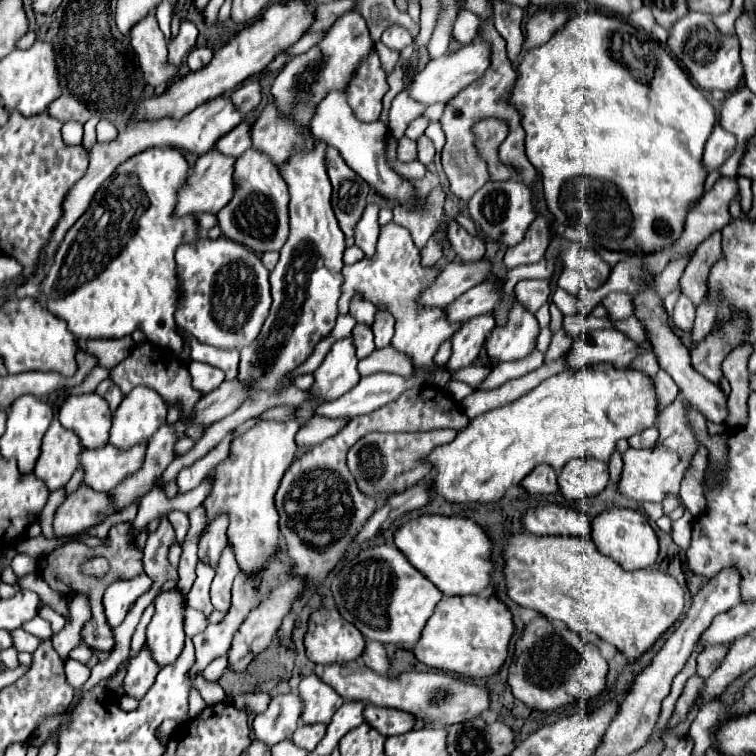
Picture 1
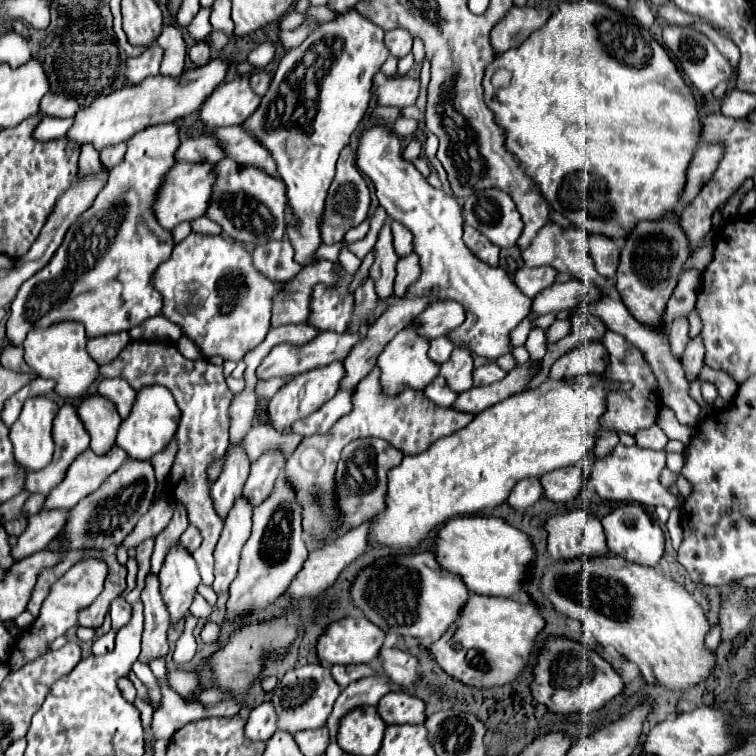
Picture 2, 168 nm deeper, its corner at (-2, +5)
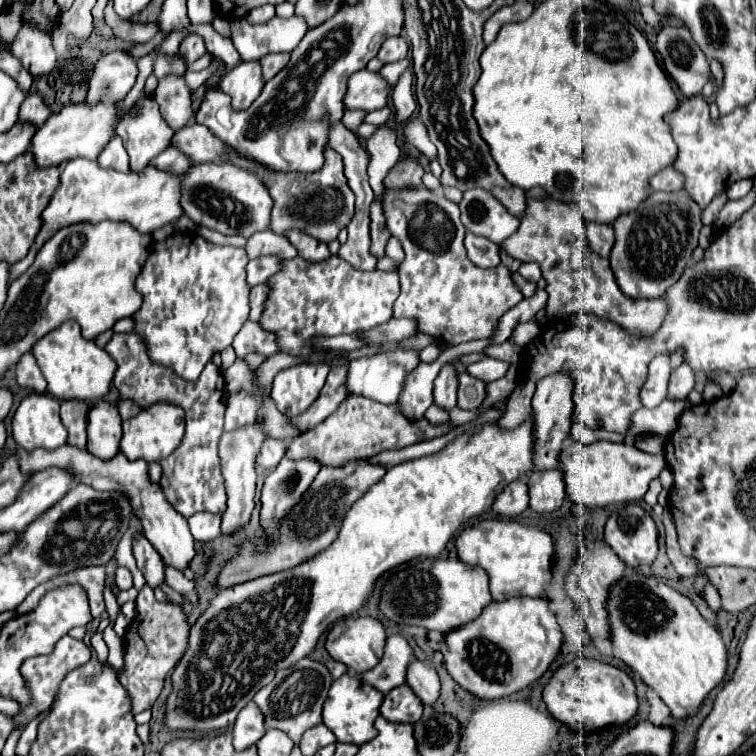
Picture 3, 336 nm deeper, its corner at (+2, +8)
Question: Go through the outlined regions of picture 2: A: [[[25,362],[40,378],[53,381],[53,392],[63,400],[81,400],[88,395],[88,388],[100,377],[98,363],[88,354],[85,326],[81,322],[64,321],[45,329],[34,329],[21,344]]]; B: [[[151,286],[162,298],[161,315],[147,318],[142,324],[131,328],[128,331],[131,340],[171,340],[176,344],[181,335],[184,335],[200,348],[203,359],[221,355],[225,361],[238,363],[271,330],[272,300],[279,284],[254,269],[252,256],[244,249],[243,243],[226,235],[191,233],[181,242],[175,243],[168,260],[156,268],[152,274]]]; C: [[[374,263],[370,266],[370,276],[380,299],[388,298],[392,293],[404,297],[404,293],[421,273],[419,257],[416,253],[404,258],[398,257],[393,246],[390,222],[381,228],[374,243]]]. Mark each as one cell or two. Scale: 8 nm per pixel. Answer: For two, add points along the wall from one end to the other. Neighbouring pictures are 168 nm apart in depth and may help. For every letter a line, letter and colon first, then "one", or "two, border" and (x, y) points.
A: one
B: two, border (160, 315), (175, 323), (180, 328), (181, 334)
C: two, border (399, 257), (394, 266), (393, 292)

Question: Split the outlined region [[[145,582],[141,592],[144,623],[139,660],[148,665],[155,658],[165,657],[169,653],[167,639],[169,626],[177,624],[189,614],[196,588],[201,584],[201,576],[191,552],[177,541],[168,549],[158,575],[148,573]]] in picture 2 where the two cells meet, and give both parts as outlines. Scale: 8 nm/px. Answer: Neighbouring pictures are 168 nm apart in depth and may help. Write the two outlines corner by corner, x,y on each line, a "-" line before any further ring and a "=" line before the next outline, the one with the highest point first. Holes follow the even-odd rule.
180,541
168,549
158,578
160,593
171,614
171,623
177,624
189,614
196,588
201,584
197,564
191,552
=
148,573
145,582
141,592
144,623
139,660
148,665
155,658
165,657
169,653
167,633
172,623
160,593
158,575

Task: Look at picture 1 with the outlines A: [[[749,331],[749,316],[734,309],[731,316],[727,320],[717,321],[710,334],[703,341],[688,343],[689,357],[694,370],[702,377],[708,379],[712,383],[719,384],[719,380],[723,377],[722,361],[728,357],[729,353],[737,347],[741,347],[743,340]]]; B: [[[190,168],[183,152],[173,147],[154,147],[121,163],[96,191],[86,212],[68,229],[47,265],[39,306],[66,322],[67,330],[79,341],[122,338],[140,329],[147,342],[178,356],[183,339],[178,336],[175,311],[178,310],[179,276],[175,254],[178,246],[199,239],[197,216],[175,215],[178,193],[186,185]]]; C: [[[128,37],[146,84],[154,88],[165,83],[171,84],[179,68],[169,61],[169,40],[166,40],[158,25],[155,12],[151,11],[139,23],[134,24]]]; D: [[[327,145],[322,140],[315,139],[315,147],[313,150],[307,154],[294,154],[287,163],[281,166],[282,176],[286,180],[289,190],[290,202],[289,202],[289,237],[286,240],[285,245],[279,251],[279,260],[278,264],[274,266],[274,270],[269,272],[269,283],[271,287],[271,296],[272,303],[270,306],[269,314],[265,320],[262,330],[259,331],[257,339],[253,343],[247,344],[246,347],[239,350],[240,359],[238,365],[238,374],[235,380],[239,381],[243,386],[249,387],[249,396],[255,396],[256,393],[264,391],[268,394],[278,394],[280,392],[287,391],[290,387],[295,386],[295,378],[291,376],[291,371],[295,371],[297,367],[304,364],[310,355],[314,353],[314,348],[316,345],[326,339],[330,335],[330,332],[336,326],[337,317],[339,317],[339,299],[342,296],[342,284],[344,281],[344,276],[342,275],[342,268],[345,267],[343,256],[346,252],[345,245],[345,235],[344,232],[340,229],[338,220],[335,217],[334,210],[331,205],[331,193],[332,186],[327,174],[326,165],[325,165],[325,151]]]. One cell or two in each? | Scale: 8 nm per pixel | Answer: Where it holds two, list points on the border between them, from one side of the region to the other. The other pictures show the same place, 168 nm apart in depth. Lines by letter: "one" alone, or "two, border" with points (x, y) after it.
A: one
B: one
C: one
D: one

